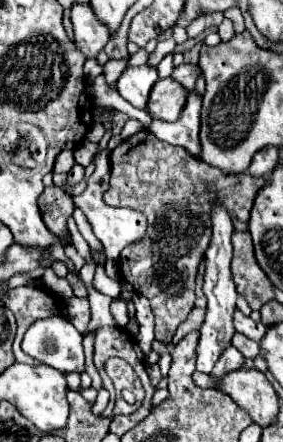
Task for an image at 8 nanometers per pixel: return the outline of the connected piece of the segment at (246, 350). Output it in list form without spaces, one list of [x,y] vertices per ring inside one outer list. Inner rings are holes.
[[[235,333],[235,335],[233,335],[231,345],[233,345],[233,347],[237,347],[237,349],[243,353],[243,357],[253,359],[253,357],[257,357],[257,355],[259,355],[259,345],[257,345],[253,339],[249,339],[249,337],[241,335],[241,333]]]

